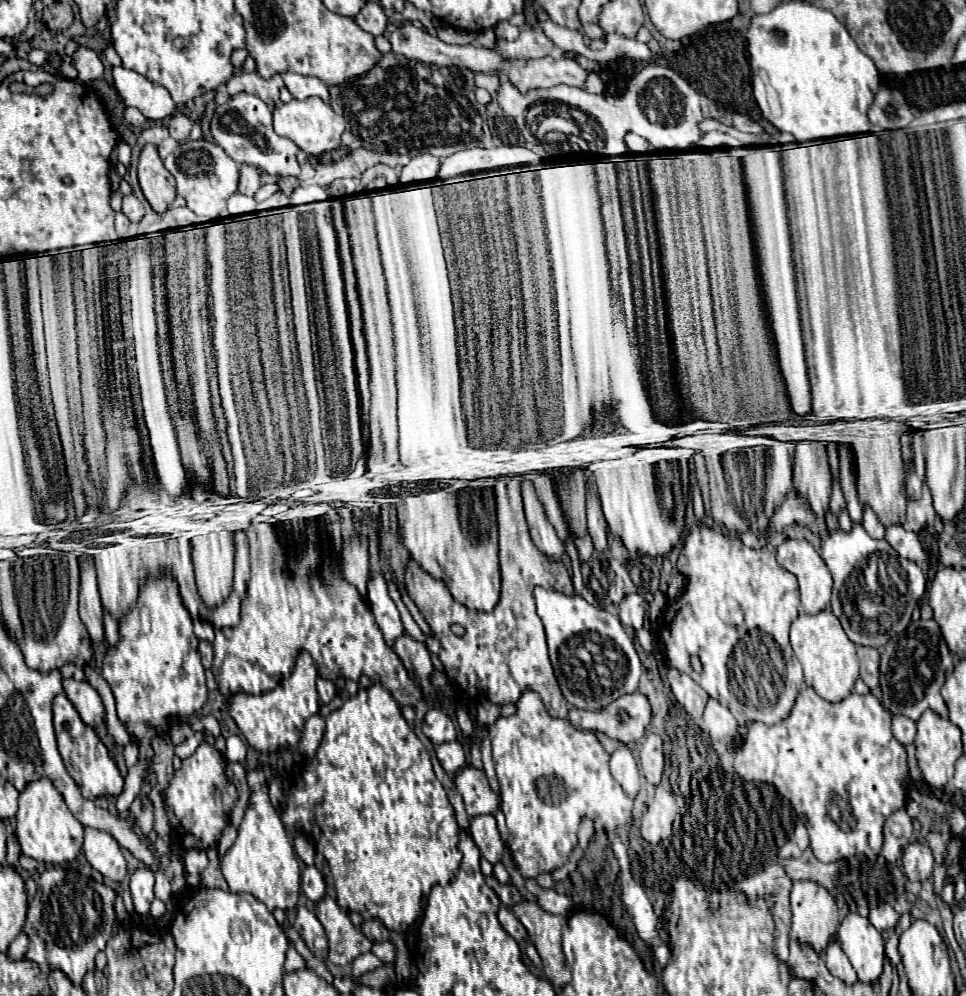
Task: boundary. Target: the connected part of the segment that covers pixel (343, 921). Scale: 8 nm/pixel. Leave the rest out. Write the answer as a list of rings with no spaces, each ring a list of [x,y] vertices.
[[[324,895],[314,905],[316,917],[320,917],[320,923],[328,937],[328,959],[332,963],[345,966],[352,963],[352,959],[360,953],[370,952],[372,941],[368,941],[360,929],[356,929],[350,923],[348,913],[340,911],[336,901],[330,895]]]

